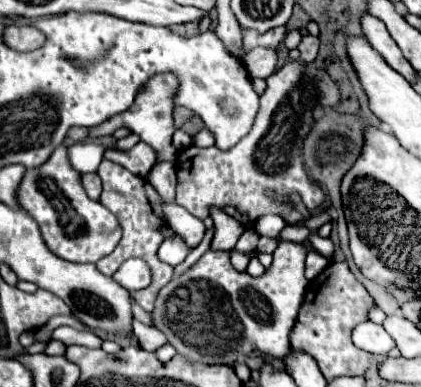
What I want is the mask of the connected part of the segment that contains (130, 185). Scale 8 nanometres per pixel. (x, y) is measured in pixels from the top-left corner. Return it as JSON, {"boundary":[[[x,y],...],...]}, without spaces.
{"boundary":[[[103,159],[103,163],[99,165],[97,169],[97,175],[101,177],[103,181],[103,193],[101,193],[101,199],[99,203],[103,207],[107,207],[117,219],[119,219],[119,225],[123,229],[123,237],[119,241],[119,245],[115,247],[115,251],[107,257],[103,257],[101,261],[97,261],[97,269],[103,273],[103,275],[113,275],[123,261],[127,261],[129,257],[139,257],[143,259],[149,269],[151,269],[151,285],[145,287],[145,289],[139,289],[135,291],[135,301],[145,309],[145,311],[151,311],[153,309],[153,301],[159,293],[161,287],[165,287],[165,283],[171,279],[171,265],[159,261],[157,257],[157,249],[159,245],[163,243],[163,233],[161,229],[169,225],[167,221],[167,215],[163,213],[163,199],[157,195],[157,191],[151,187],[151,183],[139,175],[133,175],[131,171],[127,171],[123,165],[119,163],[113,163],[113,161],[107,161]]]}

